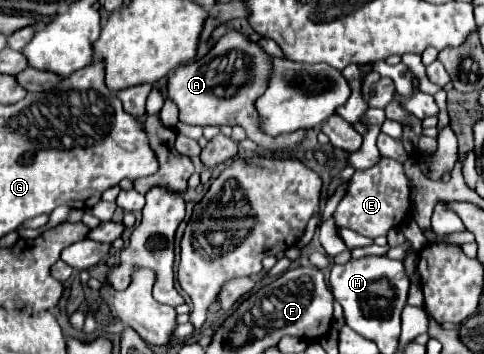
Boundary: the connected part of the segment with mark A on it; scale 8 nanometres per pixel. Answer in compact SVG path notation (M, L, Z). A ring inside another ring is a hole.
M237 30L226 33L219 39L219 42L209 50L209 56L187 62L185 66L179 66L177 70L173 70L173 74L167 76L167 98L173 100L179 108L179 120L185 124L195 124L195 126L221 126L221 124L239 124L245 128L247 136L261 144L263 148L271 148L271 150L281 150L285 146L295 146L305 138L305 130L297 130L293 134L285 134L285 136L277 136L277 138L269 138L267 134L263 134L259 130L259 122L257 122L257 112L253 108L253 102L257 100L257 96L261 96L265 92L267 86L267 54L257 46L257 42L252 42L248 35ZM241 52L241 60L245 62L243 68L243 76L237 84L229 86L227 84L227 64L231 62L231 58L237 58Z

